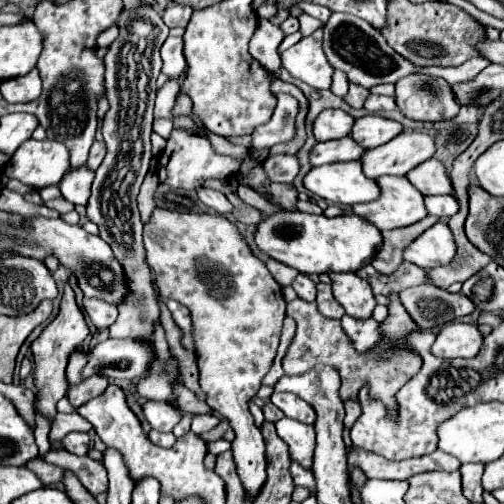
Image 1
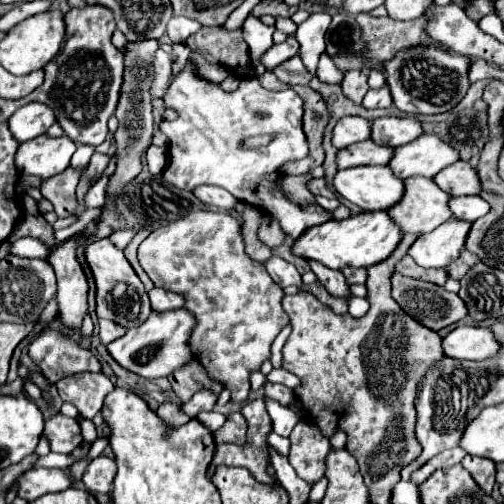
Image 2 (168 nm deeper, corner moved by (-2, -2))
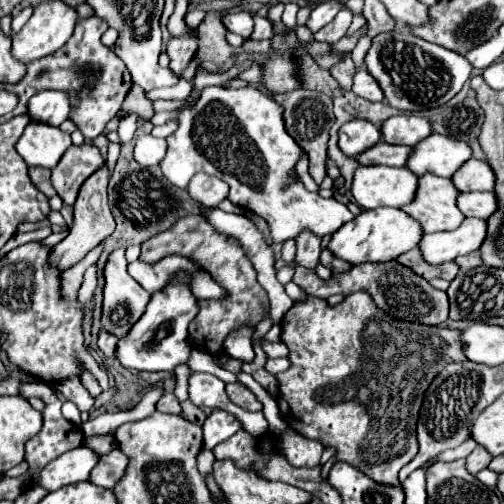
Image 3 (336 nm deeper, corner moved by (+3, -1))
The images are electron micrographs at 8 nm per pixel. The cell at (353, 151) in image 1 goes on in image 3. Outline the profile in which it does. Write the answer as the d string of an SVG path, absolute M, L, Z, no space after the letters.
M380 142L374 144L372 148L368 148L368 152L360 152L360 156L356 156L358 164L384 164L384 166L404 166L406 158L410 154L410 146L396 146L396 144L388 144L388 142Z

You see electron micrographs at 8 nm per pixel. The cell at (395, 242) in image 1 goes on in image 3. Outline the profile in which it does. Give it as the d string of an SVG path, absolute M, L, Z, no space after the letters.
M354 292L338 306L308 296L304 302L294 302L280 324L280 340L290 350L290 368L276 376L280 382L278 406L286 424L306 438L320 440L324 448L336 448L338 460L360 468L378 484L400 486L400 468L418 454L416 422L428 384L446 364L464 360L460 330L444 330L416 322L400 324L400 320L380 312L368 292Z

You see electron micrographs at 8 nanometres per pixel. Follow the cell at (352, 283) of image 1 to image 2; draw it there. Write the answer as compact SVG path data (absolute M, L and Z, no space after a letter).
M307 259L311 271L317 275L317 279L325 285L325 289L331 293L331 295L337 295L337 297L343 297L347 299L351 293L349 293L349 285L345 281L345 277L339 273L339 271L333 271L325 265L321 265L319 261L313 261L313 259Z

